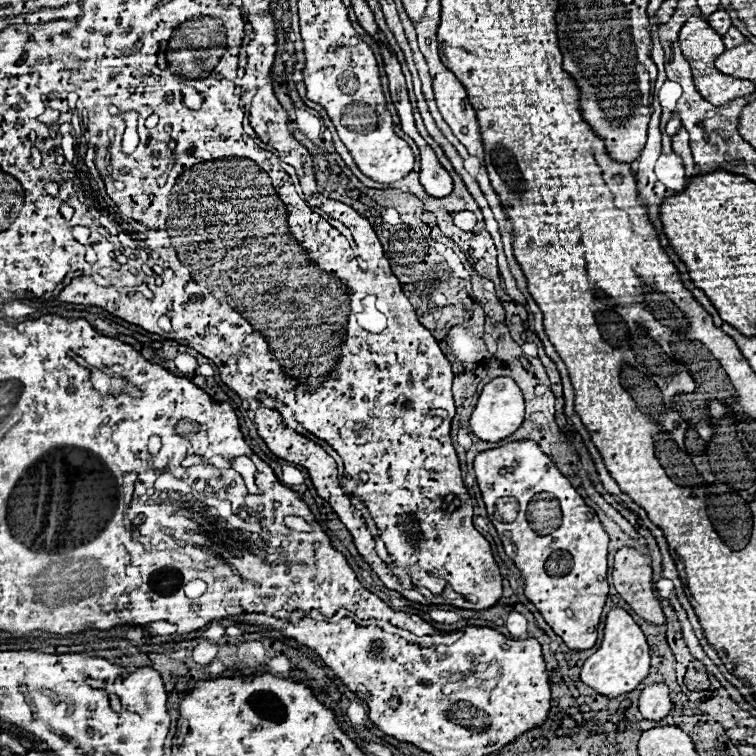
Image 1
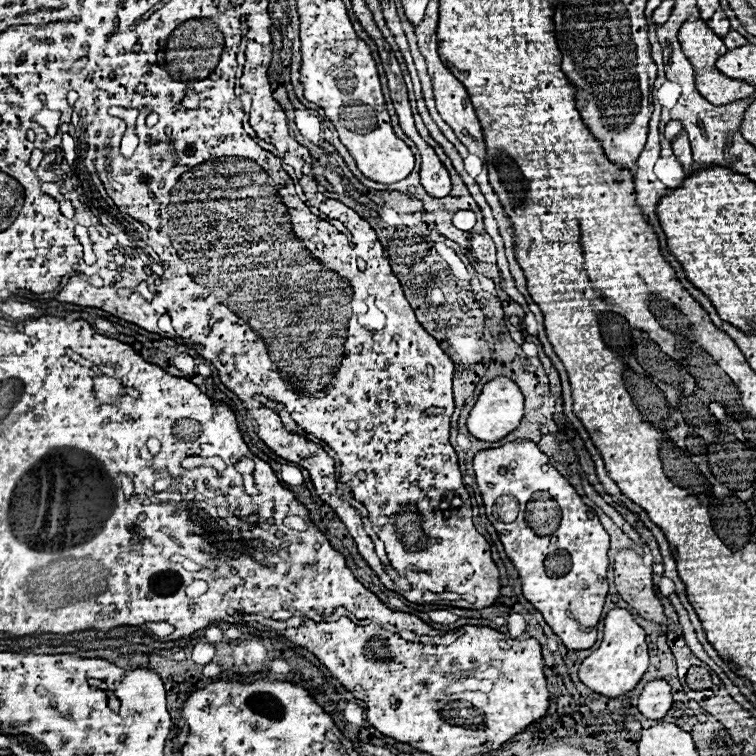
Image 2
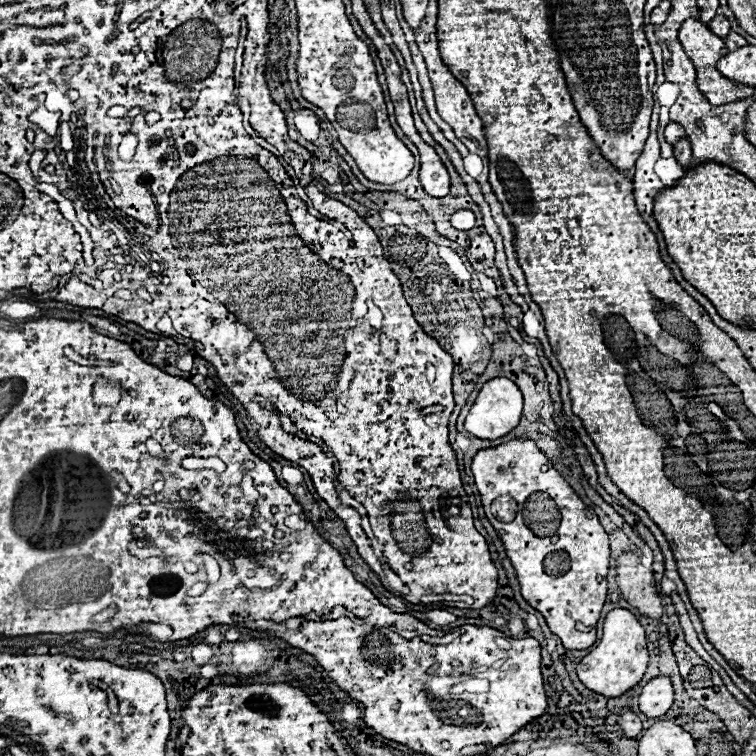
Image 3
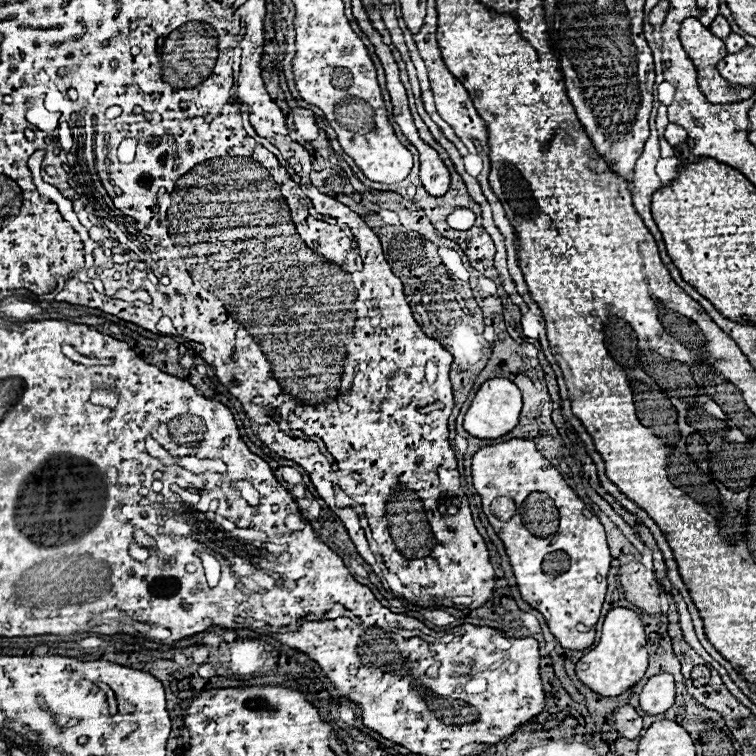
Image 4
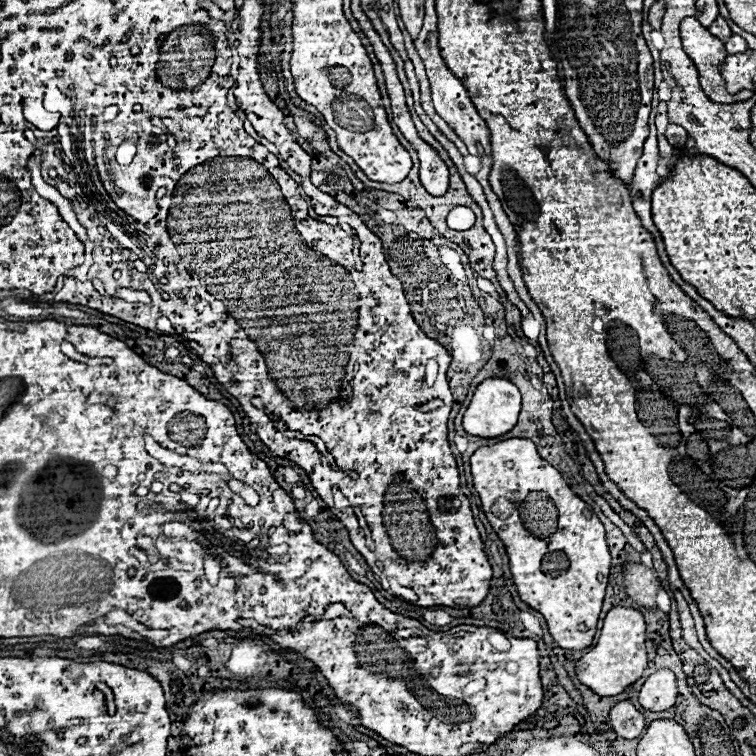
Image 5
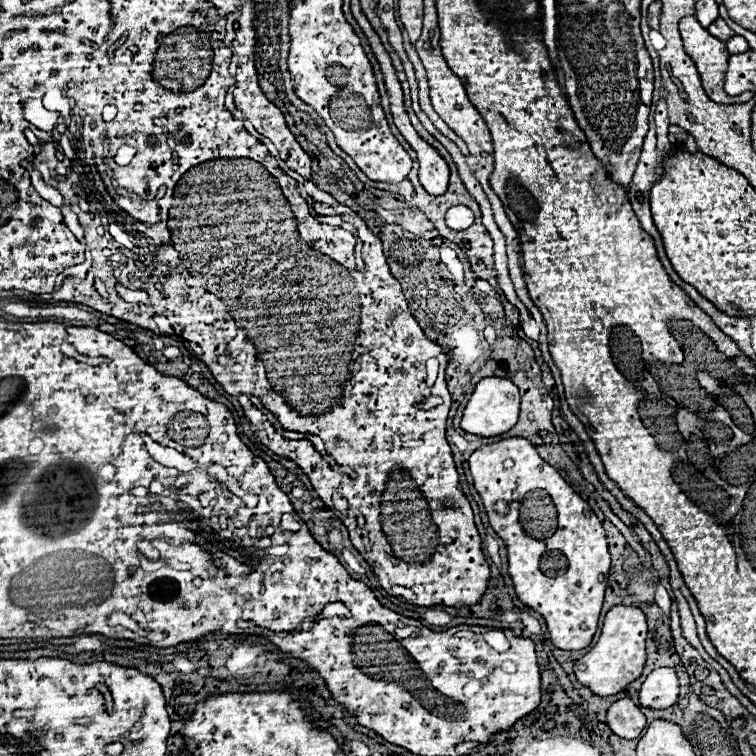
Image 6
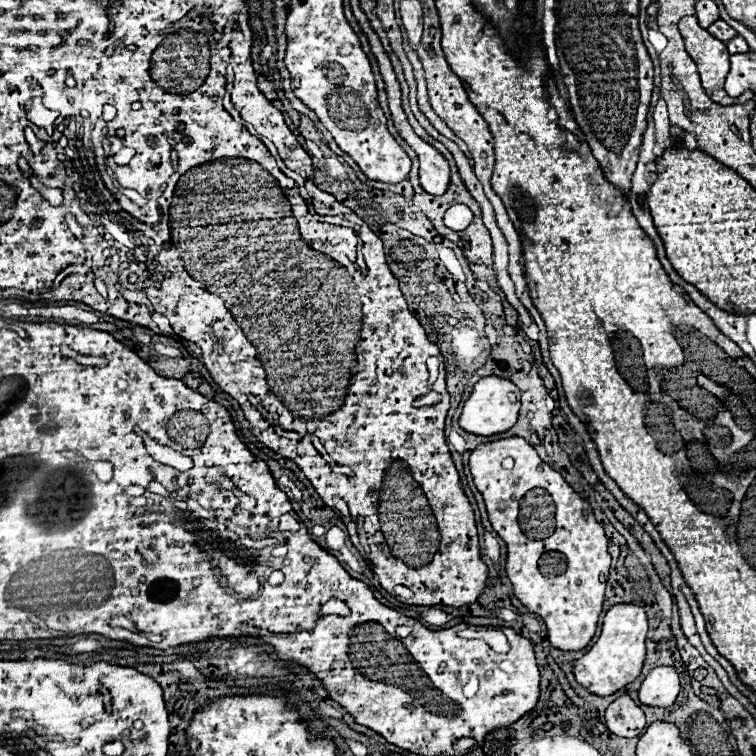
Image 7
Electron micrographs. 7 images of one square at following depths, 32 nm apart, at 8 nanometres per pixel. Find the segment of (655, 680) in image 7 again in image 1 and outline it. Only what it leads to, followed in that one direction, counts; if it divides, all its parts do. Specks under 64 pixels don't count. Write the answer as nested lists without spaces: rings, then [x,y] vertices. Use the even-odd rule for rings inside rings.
[[[660,682],[648,684],[642,690],[642,694],[640,694],[638,708],[640,708],[640,714],[646,720],[660,722],[662,718],[666,718],[668,712],[670,712],[670,708],[672,708],[672,700],[670,700],[668,686],[666,684],[660,684]]]

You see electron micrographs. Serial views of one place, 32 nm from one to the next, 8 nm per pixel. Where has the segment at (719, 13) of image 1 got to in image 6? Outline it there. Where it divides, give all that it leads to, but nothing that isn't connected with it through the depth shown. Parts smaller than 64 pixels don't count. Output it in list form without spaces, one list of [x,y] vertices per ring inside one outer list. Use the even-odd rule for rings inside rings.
[[[718,18],[718,20],[708,28],[708,32],[710,32],[712,36],[716,36],[718,40],[722,40],[722,42],[730,40],[730,38],[736,34],[734,30],[730,30],[730,28],[728,28],[728,24],[726,24],[722,18]]]

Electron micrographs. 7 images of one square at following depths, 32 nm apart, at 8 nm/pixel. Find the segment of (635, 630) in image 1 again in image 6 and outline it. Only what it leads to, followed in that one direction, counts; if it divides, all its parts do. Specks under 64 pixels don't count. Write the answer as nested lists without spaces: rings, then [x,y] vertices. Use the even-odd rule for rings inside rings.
[[[614,606],[604,616],[604,626],[598,642],[588,654],[574,662],[574,674],[582,686],[592,690],[596,696],[612,696],[632,684],[644,668],[646,662],[646,640],[648,626],[646,616],[638,606]]]

